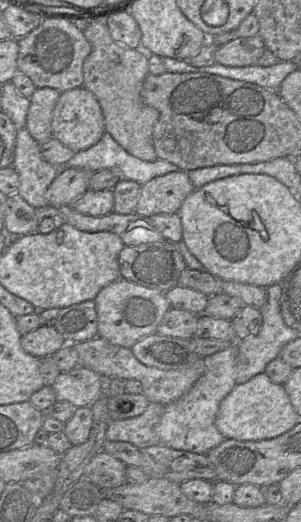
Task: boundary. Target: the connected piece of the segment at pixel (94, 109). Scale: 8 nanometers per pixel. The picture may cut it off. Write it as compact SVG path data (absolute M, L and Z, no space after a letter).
M85 87L69 89L62 92L53 111L53 138L77 153L94 146L105 133L104 116L101 106L95 97Z

